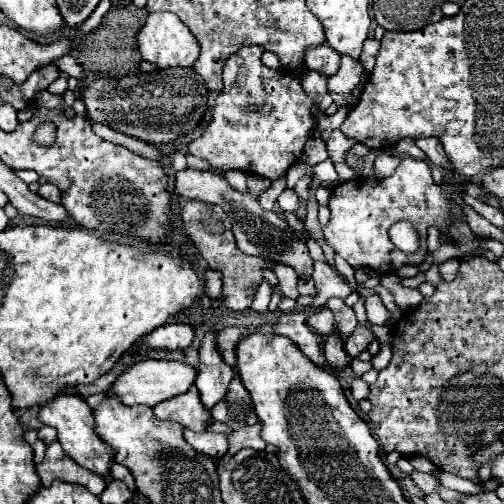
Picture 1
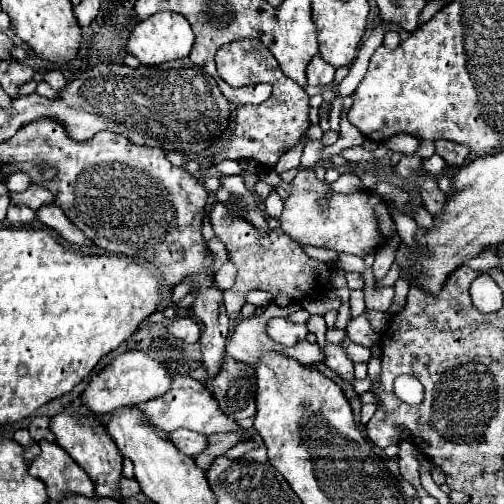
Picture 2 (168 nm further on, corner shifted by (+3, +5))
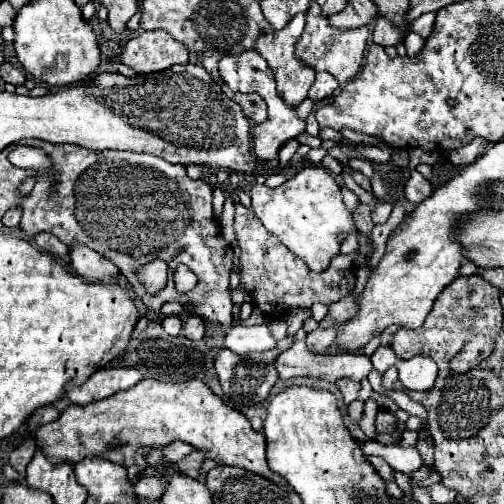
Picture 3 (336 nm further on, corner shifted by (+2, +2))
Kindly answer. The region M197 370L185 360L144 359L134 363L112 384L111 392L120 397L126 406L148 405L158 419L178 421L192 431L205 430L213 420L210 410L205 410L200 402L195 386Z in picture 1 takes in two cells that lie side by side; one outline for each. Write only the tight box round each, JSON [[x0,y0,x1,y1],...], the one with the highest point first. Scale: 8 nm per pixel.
[[110,359,197,408],[153,385,213,431]]

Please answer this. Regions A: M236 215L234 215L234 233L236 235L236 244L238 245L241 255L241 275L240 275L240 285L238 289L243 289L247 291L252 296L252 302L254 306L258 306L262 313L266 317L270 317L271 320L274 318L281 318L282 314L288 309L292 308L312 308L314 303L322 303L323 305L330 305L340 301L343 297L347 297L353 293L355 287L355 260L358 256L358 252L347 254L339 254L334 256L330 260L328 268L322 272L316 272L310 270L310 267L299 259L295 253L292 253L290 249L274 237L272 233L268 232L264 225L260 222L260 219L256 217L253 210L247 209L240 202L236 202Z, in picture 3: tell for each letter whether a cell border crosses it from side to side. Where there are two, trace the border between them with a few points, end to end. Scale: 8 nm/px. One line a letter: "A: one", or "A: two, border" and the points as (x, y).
A: one

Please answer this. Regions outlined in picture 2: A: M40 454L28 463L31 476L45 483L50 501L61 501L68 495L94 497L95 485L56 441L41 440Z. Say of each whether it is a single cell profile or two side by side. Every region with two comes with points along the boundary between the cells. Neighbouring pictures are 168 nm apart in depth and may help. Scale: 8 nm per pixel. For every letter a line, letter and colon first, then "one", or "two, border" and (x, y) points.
A: one

